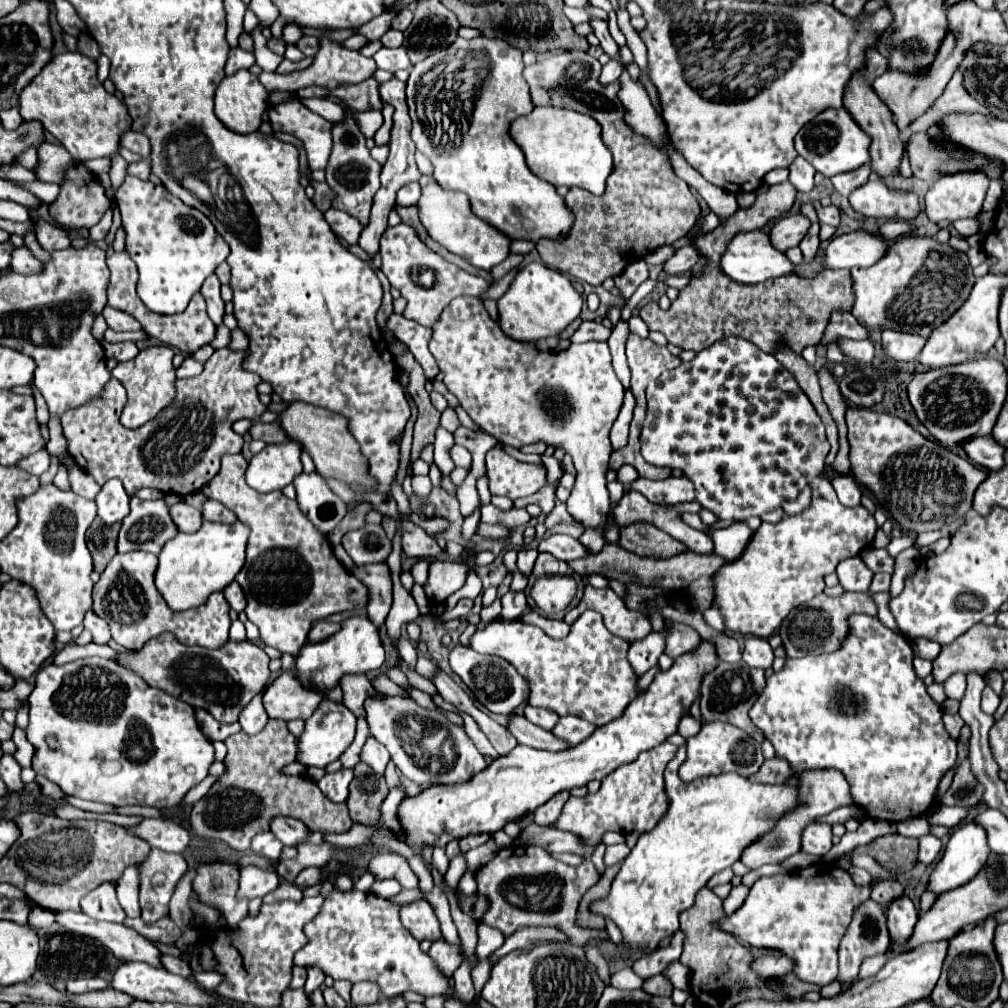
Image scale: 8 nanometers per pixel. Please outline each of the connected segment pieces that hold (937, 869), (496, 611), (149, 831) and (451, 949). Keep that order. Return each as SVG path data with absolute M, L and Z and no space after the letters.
M966 823L962 825L960 829L956 829L952 835L950 835L950 841L944 849L944 855L942 859L934 865L934 871L930 875L930 883L928 883L928 891L934 891L934 893L946 893L950 889L956 889L964 883L968 883L986 863L988 863L988 839L986 839L986 831L980 829L978 823Z
M498 599L492 601L488 607L484 607L484 609L480 611L482 623L490 623L492 619L498 619L498 615L500 615L500 601L498 601Z
M142 819L142 823L126 829L130 835L136 835L150 847L158 847L166 853L182 853L190 845L188 831L170 819Z
M444 939L440 941L434 941L428 955L434 959L434 963L438 965L440 971L444 971L444 975L452 977L452 973L460 967L462 963L462 955L460 955L460 949L452 943L446 943Z

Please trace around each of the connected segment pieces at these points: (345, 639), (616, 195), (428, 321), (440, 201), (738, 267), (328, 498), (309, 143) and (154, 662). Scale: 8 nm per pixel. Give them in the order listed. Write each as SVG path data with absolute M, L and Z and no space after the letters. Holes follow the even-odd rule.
M366 613L350 615L340 623L340 631L324 641L306 643L300 651L300 659L296 659L296 667L300 671L300 683L316 685L320 691L338 685L340 677L346 673L368 673L380 669L384 663L384 647L378 635L378 627L368 619Z
M584 51L552 53L524 69L534 105L568 107L592 115L602 125L602 139L614 155L614 171L604 195L596 197L584 189L570 189L564 197L566 207L574 213L566 241L556 243L542 239L538 243L542 259L558 259L544 261L548 267L574 275L592 287L598 287L608 277L620 275L630 263L644 259L656 247L670 245L684 237L700 215L696 197L690 193L686 181L676 177L668 157L624 123L624 107L618 99L620 81L602 85L600 69L598 59ZM560 253L564 259L560 259Z
M406 223L388 227L384 231L382 241L380 241L380 257L382 257L382 273L388 277L390 285L396 287L402 293L402 297L408 301L402 315L424 327L432 327L438 321L442 309L454 297L460 297L460 295L480 297L490 287L482 277L470 275L462 271L460 267L448 263L440 255L436 255L434 251L430 251L418 239L416 231Z
M430 183L430 185L422 187L422 195L420 195L416 207L420 211L420 221L426 227L426 231L430 233L430 237L436 239L440 245L444 245L448 251L464 257L474 267L490 271L492 267L496 267L510 255L512 241L506 235L500 235L500 231L496 231L496 227L492 227L490 223L484 223L480 217L476 217L472 213L468 195L464 195L460 191L458 193L448 191L444 187L440 187L438 183Z
M760 229L736 233L736 237L732 237L732 241L726 245L726 251L722 253L720 267L732 281L742 283L742 285L764 283L764 281L780 277L780 275L790 275L794 269L794 265L786 259L786 255L776 251L770 243L770 237Z
M302 473L302 475L298 475L296 481L294 481L294 487L296 487L296 493L298 493L296 501L300 503L300 509L304 511L304 515L308 515L308 519L312 519L312 523L322 533L332 531L344 519L344 515L348 513L346 503L326 485L326 481L318 473Z
M300 99L274 105L270 109L274 131L290 133L304 143L310 169L324 169L332 153L332 123L306 109Z
M168 633L148 641L146 647L134 655L120 655L120 665L138 673L148 685L166 691L176 699L184 699L192 707L206 709L222 723L238 721L240 711L266 687L270 679L268 663L270 657L250 641L228 641L220 649L210 651L204 647L182 645Z

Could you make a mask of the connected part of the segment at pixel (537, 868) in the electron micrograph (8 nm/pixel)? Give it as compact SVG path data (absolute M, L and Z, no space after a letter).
M518 845L516 849L502 849L490 863L476 871L478 891L490 899L490 909L482 921L500 929L504 937L510 937L520 927L554 927L580 947L592 939L610 941L606 929L576 927L576 911L580 899L594 883L598 883L598 879L598 871L590 859L578 867L570 867L550 857L540 847Z

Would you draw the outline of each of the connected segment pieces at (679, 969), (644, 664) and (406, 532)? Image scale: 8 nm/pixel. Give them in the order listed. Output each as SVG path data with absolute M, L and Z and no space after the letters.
M680 961L672 963L672 967L666 967L666 971L670 971L670 977L668 977L668 975L664 975L664 977L666 977L676 989L688 991L688 985L690 985L690 971L688 971Z
M666 631L660 633L650 633L640 641L634 641L628 649L628 663L632 671L642 677L648 669L658 665L658 657L664 653L664 637Z
M408 521L402 523L402 551L408 557L416 557L416 559L442 555L442 549L436 543L436 539L430 537L422 527Z

